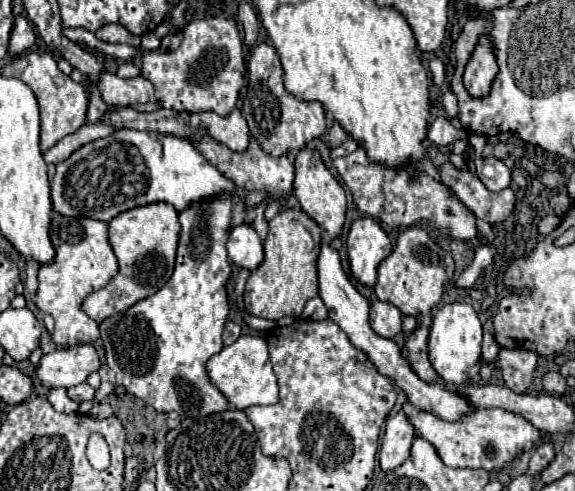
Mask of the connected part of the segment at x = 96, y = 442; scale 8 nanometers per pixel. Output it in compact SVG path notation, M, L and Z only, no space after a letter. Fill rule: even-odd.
M98 433L91 435L86 455L90 464L97 470L104 470L110 465L109 447L104 438Z

